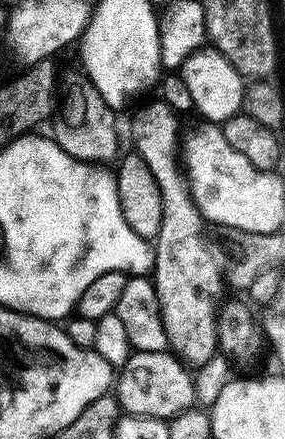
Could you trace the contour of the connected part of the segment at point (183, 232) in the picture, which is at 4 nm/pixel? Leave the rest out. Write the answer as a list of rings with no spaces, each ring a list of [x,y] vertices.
[[[154,100],[154,102],[149,102],[146,106],[141,106],[133,114],[133,123],[130,124],[129,130],[133,133],[133,142],[135,145],[135,152],[143,160],[147,160],[147,168],[151,168],[151,176],[155,176],[155,180],[159,184],[159,192],[163,192],[163,224],[159,228],[159,236],[155,240],[155,257],[153,260],[153,269],[151,271],[151,277],[153,280],[153,287],[157,289],[157,295],[161,301],[161,319],[165,325],[165,331],[167,332],[170,340],[170,345],[175,351],[178,358],[185,363],[186,366],[190,368],[196,368],[196,366],[205,366],[213,358],[213,353],[218,353],[219,350],[219,310],[217,314],[217,302],[213,297],[216,294],[221,294],[227,289],[227,271],[231,266],[231,259],[225,255],[225,250],[221,247],[221,242],[217,238],[212,238],[211,235],[205,231],[205,226],[207,227],[207,219],[203,213],[202,207],[200,205],[196,206],[193,203],[193,198],[195,199],[194,191],[191,189],[190,179],[187,177],[186,171],[183,169],[181,171],[181,166],[177,163],[177,146],[182,145],[183,133],[181,134],[181,122],[182,119],[179,117],[176,110],[172,110],[171,107],[160,100]]]

